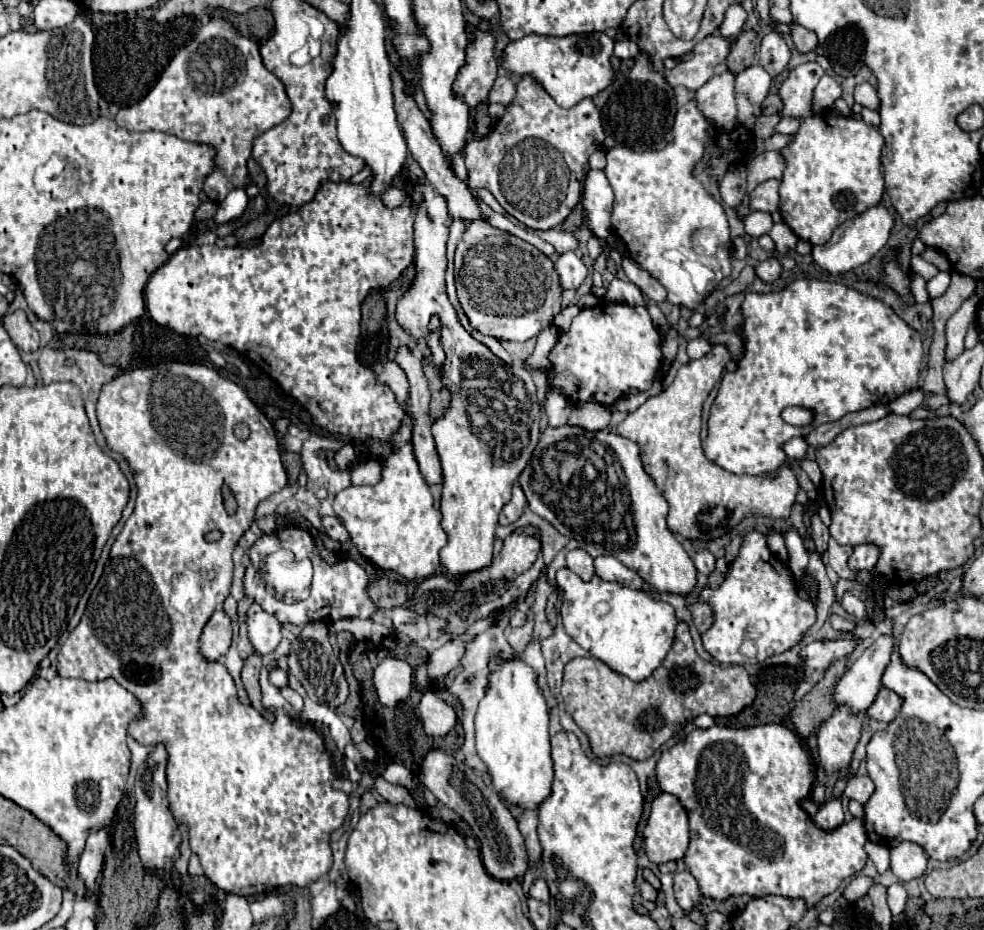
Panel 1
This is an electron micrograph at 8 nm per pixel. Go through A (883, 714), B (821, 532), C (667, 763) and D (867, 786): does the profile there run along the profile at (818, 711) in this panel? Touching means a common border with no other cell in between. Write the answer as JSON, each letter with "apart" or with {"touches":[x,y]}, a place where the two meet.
{"A":"apart","B":"apart","C":{"touches":[797,734]},"D":"apart"}

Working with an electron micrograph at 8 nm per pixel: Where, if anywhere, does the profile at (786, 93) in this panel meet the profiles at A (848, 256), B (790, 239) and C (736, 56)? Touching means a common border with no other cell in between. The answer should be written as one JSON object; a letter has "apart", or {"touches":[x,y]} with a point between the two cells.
{"A":{"touches":[845,221]},"B":{"touches":[791,229]},"C":"apart"}

